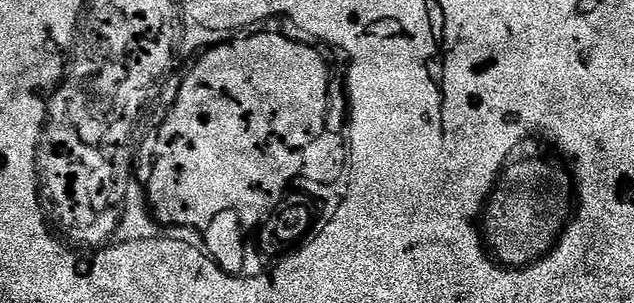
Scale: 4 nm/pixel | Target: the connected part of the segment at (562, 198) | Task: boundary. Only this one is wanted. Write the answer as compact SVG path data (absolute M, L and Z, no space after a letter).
M544 159L513 162L505 168L497 187L489 196L482 216L482 231L487 248L497 262L512 268L515 264L542 253L566 215L566 177L552 169Z

